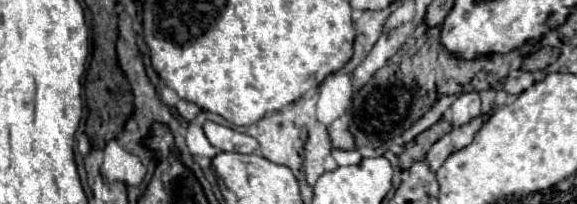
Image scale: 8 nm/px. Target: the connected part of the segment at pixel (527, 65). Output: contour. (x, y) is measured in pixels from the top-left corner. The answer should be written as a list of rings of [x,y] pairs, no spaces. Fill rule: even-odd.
[[[542,48],[534,54],[528,54],[524,60],[522,60],[522,68],[526,72],[538,72],[538,70],[544,70],[546,66],[550,66],[552,62],[556,62],[560,56],[560,50],[556,48]]]

